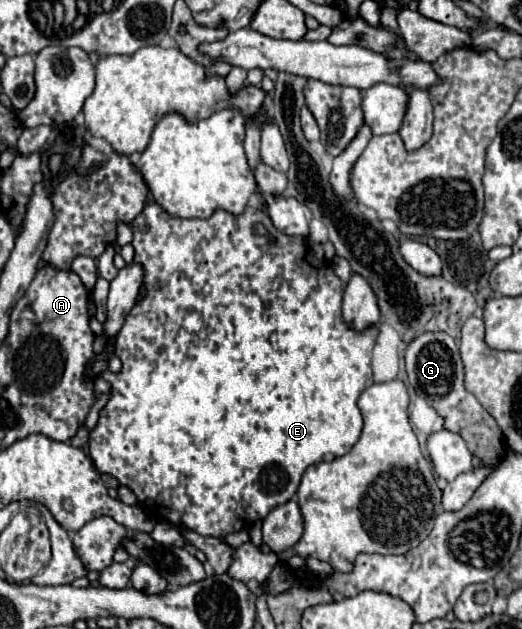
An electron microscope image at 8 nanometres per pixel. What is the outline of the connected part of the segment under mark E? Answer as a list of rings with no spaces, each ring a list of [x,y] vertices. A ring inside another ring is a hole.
[[[148,204],[144,212],[132,222],[132,232],[132,246],[136,250],[134,262],[144,266],[146,296],[136,302],[116,336],[114,354],[122,360],[122,372],[104,374],[104,378],[112,384],[112,398],[100,412],[98,426],[90,432],[90,456],[102,474],[112,474],[122,486],[128,486],[136,494],[138,506],[152,518],[164,518],[172,524],[186,526],[202,536],[222,536],[228,532],[238,532],[250,526],[254,520],[264,518],[278,504],[286,504],[290,498],[294,498],[300,486],[300,478],[308,466],[340,458],[358,442],[364,422],[356,402],[360,394],[374,384],[370,360],[372,348],[378,338],[378,328],[374,324],[358,332],[344,322],[342,280],[334,274],[332,266],[326,262],[318,262],[304,244],[304,238],[294,238],[278,232],[264,212],[246,208],[242,216],[232,216],[226,210],[216,210],[208,220],[184,220],[170,216],[158,204]],[[256,224],[262,224],[268,234],[256,234]]]

